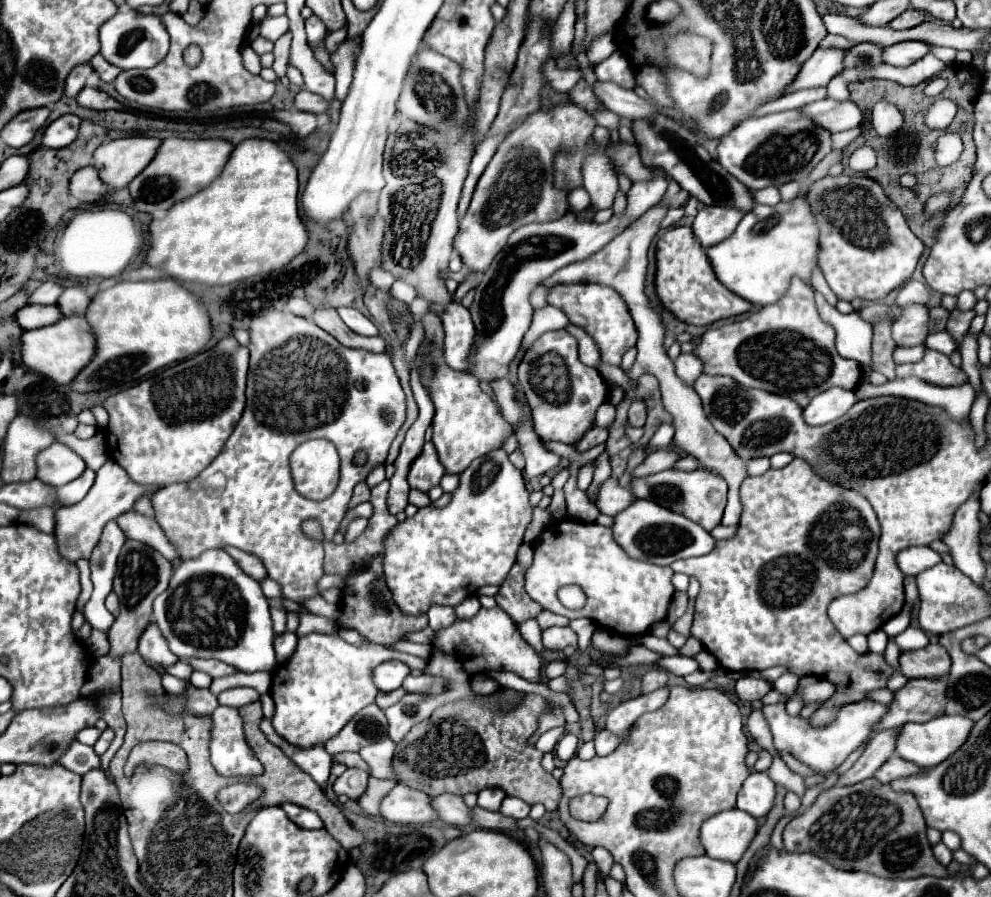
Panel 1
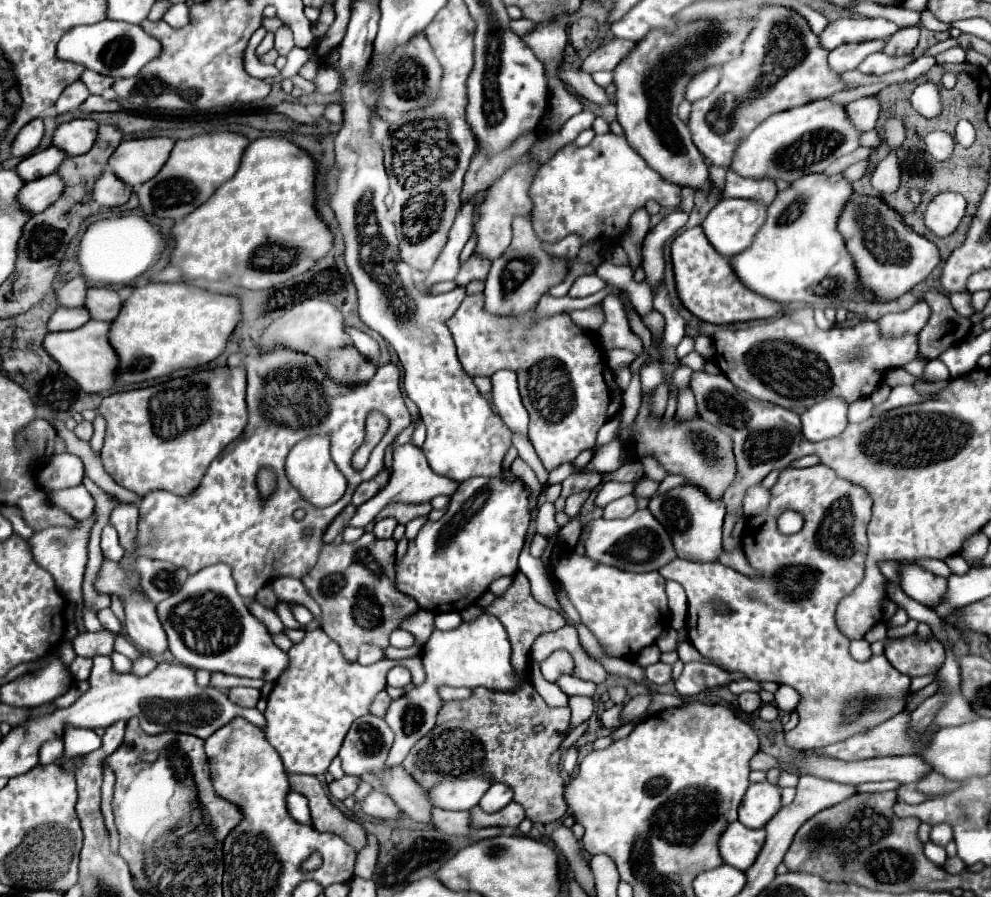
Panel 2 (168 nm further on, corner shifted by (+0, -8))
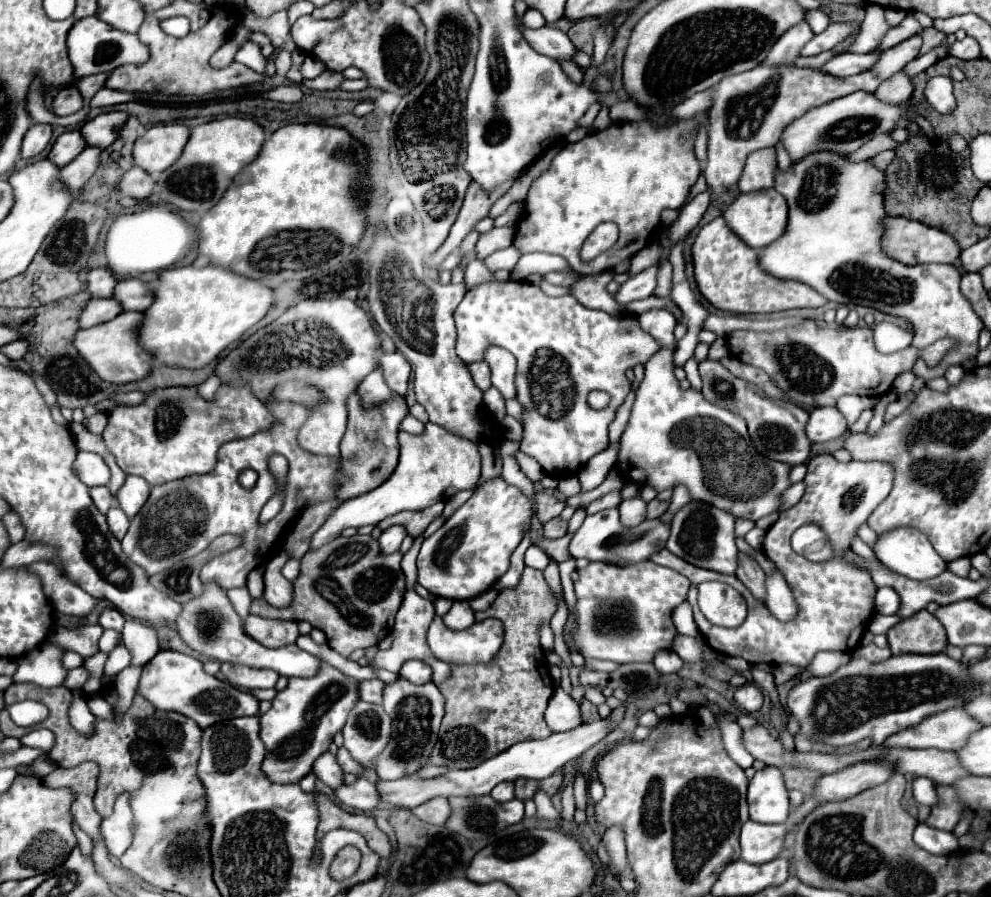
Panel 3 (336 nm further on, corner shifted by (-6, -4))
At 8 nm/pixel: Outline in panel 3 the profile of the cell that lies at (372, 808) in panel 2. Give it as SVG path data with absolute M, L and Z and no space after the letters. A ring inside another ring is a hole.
M358 778L356 784L340 786L336 790L336 796L342 804L358 808L358 810L374 810L380 806L380 792L374 786L374 782L366 778Z

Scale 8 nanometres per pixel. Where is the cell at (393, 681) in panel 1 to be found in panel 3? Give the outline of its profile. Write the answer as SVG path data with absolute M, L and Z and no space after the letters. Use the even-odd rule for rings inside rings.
M408 660L402 670L400 670L402 678L414 682L414 684L426 684L430 682L430 666L426 666L424 662L418 660Z

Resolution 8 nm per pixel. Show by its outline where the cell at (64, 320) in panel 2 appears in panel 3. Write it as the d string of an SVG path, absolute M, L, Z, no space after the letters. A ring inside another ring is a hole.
M92 298L88 300L86 308L80 312L78 324L80 328L92 328L94 324L102 324L108 322L110 318L118 316L122 312L122 308L114 302L114 298Z

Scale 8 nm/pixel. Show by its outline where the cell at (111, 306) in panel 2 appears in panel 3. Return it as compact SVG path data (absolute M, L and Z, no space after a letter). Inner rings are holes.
M138 278L120 280L114 288L112 298L122 306L122 310L144 312L152 304L152 288L150 284L140 282Z

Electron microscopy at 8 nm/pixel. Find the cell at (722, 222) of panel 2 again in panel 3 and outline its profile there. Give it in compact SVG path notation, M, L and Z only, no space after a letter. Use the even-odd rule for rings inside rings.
M774 188L770 190L758 190L750 194L740 194L722 214L726 226L750 248L764 248L770 242L774 242L786 228L786 218L788 218L788 206L782 194L778 194Z

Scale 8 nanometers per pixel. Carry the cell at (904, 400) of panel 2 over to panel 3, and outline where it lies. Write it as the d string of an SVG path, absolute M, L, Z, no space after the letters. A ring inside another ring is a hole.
M904 372L904 374L900 374L900 376L894 380L892 392L894 392L896 396L902 396L902 394L906 394L906 392L912 390L912 382L914 382L914 374L912 374L912 372Z

